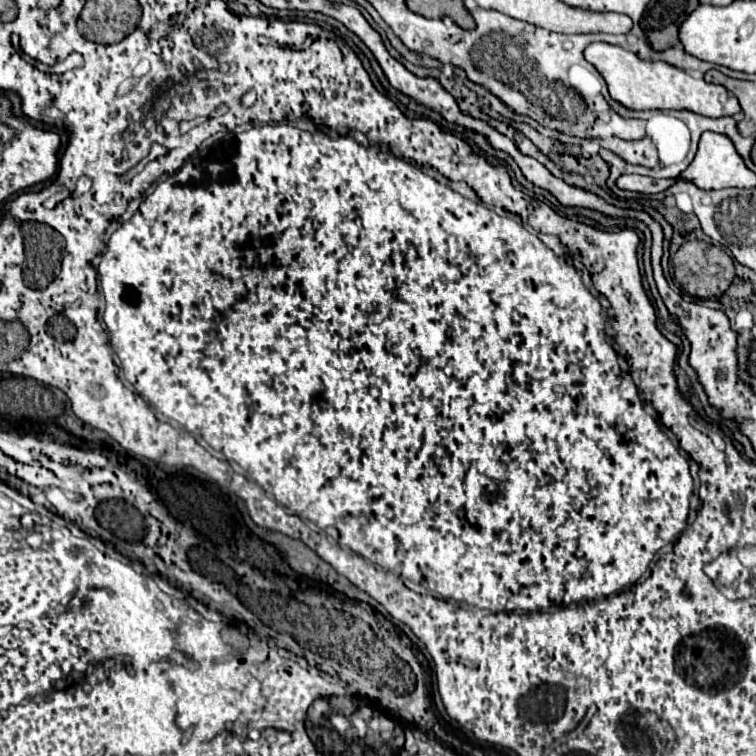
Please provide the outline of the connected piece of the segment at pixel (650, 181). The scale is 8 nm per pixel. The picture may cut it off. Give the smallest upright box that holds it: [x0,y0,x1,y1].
[618,174,674,194]

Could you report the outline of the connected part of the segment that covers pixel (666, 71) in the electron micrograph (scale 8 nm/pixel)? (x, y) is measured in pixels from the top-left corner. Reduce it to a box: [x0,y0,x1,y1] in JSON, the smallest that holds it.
[584,42,740,118]

